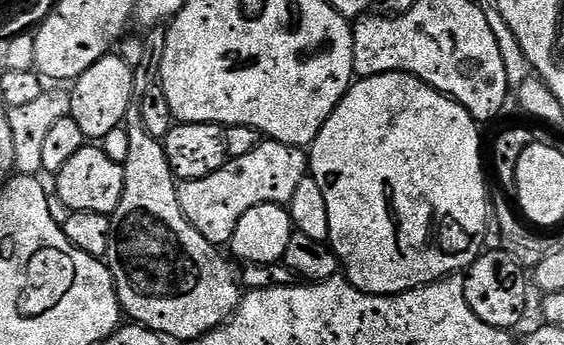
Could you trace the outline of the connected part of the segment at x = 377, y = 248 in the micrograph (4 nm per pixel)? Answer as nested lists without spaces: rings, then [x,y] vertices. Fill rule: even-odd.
[[[390,72],[356,79],[341,98],[333,114],[321,126],[317,138],[309,145],[309,174],[321,186],[325,207],[329,210],[329,243],[339,259],[342,275],[357,290],[374,296],[396,296],[414,288],[431,284],[446,276],[454,276],[470,268],[483,255],[487,240],[487,220],[489,224],[489,196],[487,200],[487,180],[483,177],[485,164],[485,144],[479,141],[480,125],[464,108],[443,92],[429,87],[423,80],[407,72]]]

